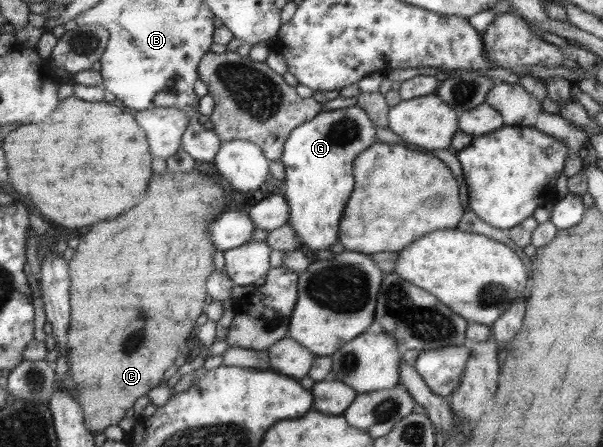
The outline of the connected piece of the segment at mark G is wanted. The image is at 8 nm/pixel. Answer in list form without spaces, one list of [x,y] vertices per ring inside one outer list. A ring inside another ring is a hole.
[[[359,105],[323,110],[313,120],[298,125],[286,139],[285,151],[281,161],[285,166],[285,179],[282,193],[289,203],[288,224],[295,229],[297,237],[305,250],[323,251],[335,245],[339,239],[339,221],[343,217],[343,209],[355,187],[352,164],[361,152],[367,151],[371,144],[379,141],[376,137],[376,125],[369,114]]]

